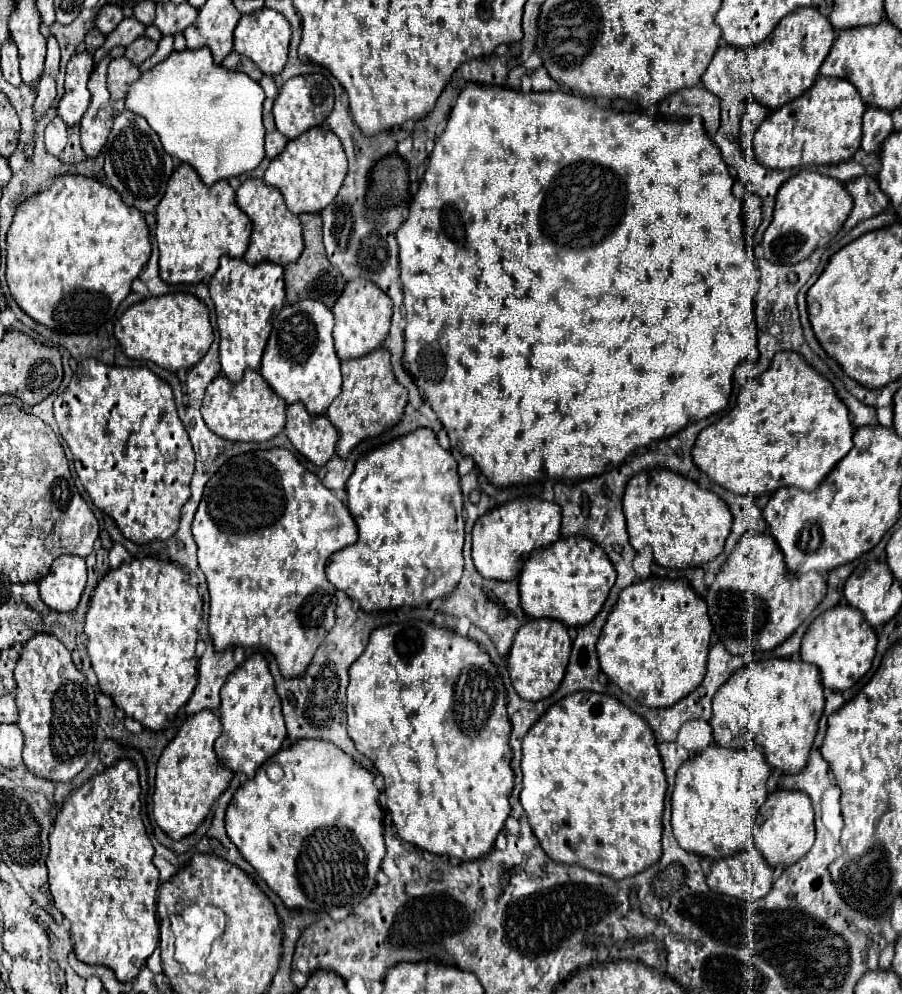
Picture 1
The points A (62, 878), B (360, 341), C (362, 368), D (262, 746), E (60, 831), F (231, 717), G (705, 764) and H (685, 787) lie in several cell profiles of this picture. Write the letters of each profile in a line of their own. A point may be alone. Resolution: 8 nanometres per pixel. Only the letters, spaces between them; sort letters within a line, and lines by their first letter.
A E
B
C
D F
G H

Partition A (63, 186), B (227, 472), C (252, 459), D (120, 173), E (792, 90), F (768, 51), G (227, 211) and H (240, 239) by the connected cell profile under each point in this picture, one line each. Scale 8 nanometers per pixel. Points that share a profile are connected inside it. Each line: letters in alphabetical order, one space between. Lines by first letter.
A
B C
D
E F
G H

